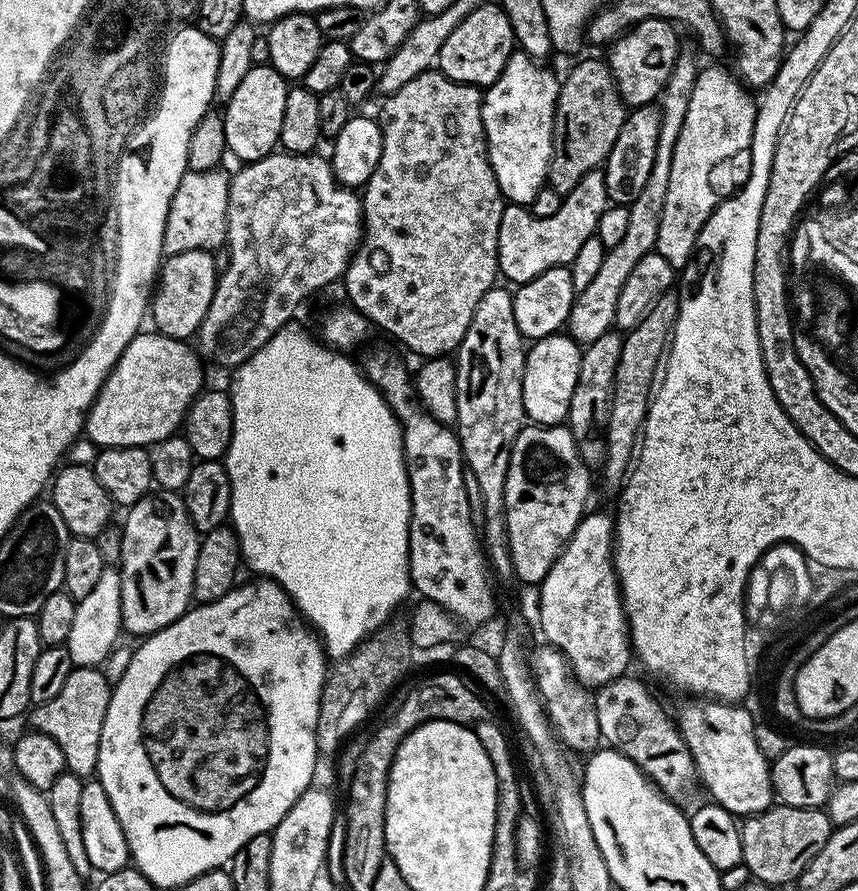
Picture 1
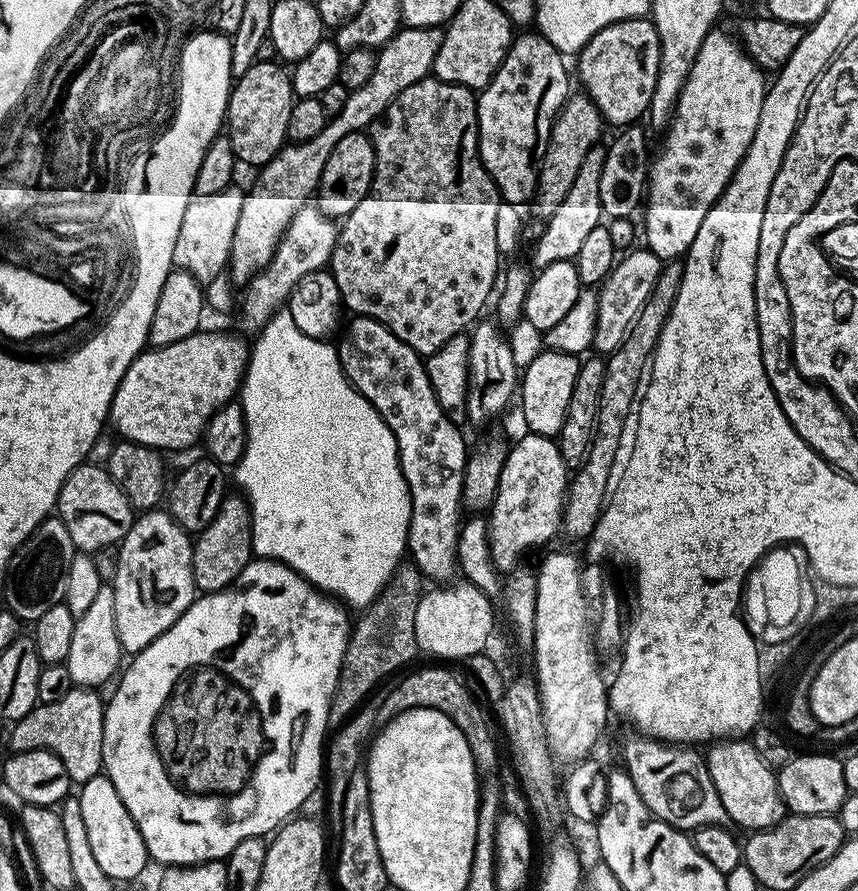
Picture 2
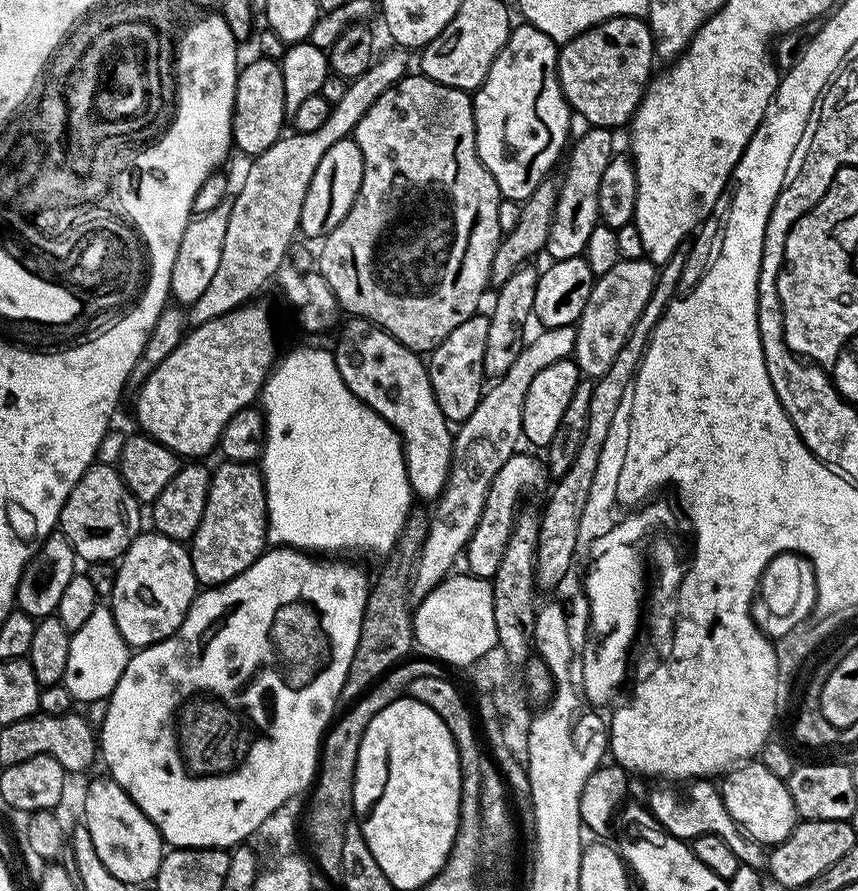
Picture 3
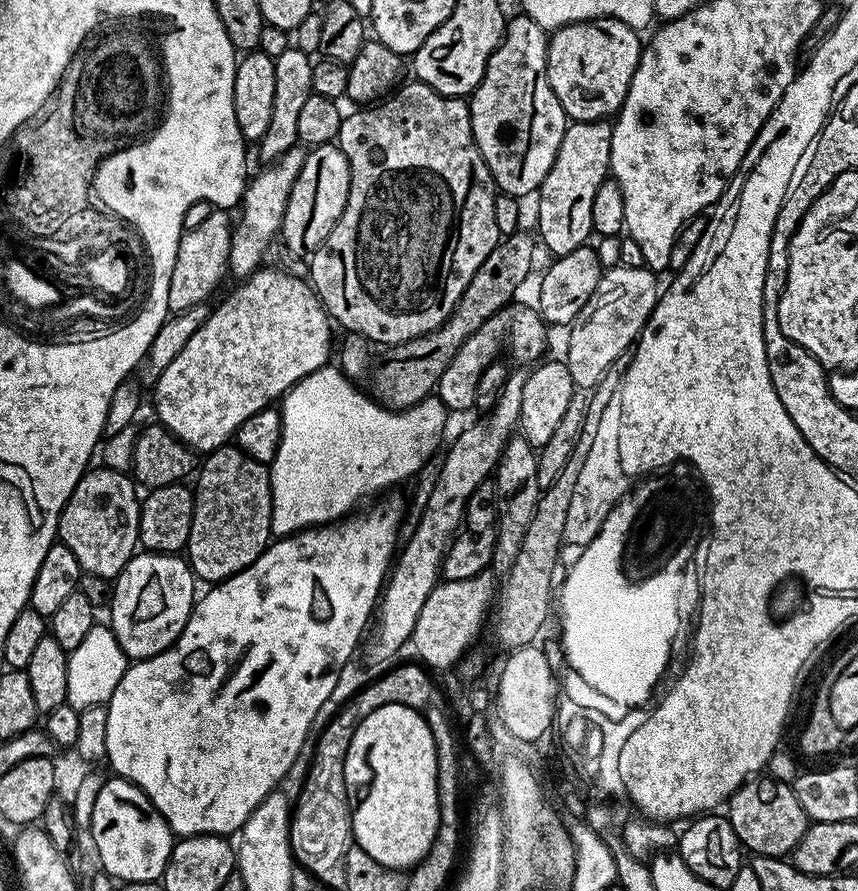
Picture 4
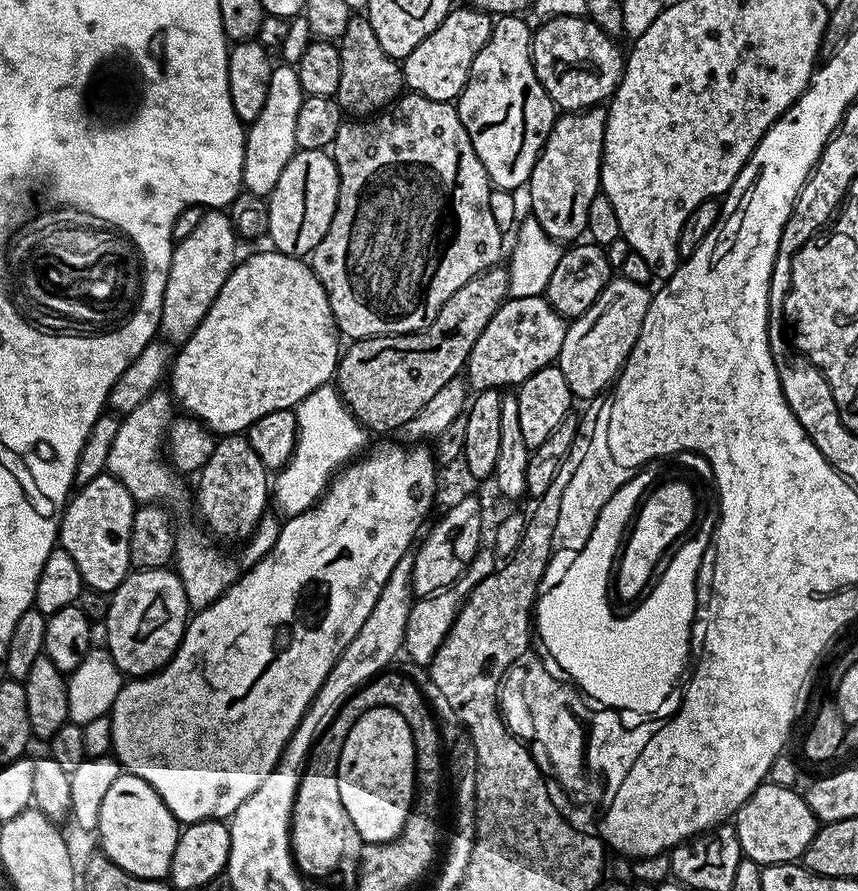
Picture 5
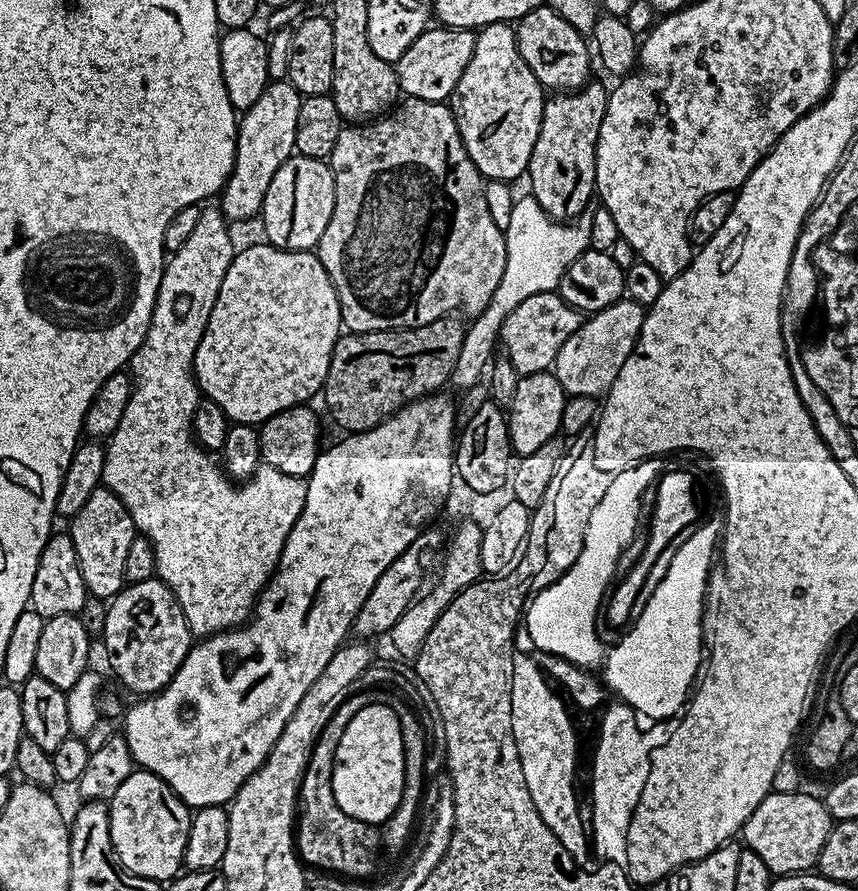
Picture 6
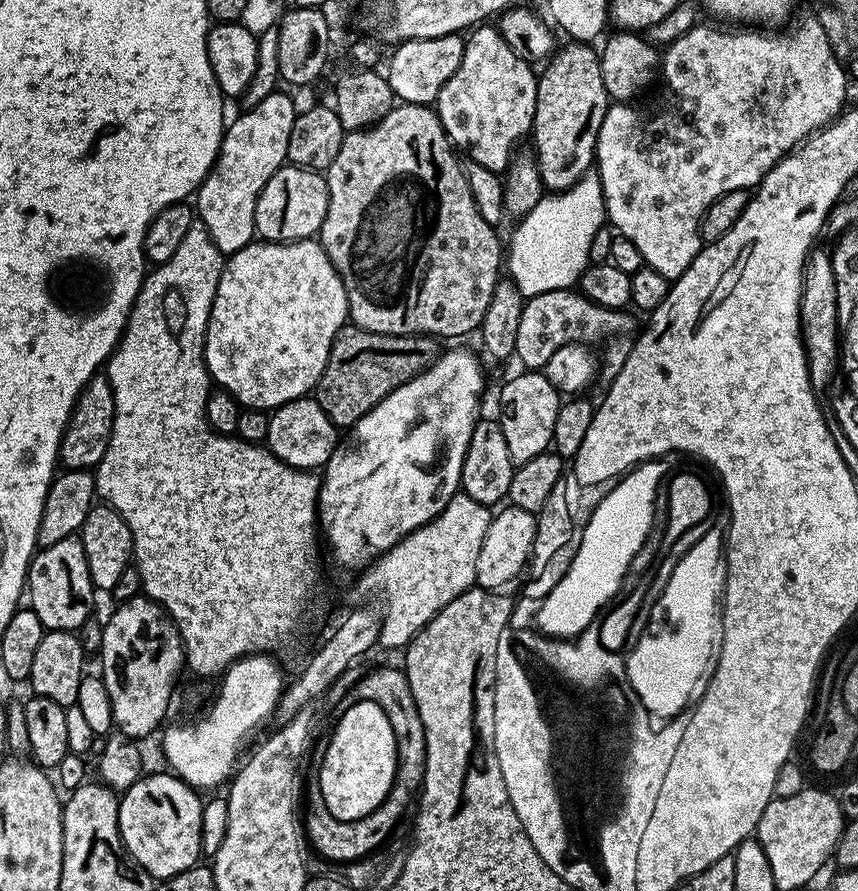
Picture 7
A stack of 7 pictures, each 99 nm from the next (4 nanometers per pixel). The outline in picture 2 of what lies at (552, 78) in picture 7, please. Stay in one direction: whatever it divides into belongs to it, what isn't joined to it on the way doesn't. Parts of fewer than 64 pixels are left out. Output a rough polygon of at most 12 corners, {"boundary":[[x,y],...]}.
{"boundary":[[605,149],[586,154],[566,202],[547,217],[537,269],[572,260],[601,223]]}

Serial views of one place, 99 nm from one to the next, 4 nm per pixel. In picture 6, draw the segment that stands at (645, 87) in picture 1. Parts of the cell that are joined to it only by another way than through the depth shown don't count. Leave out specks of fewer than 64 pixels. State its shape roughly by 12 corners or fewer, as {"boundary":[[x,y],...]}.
{"boundary":[[551,6],[514,27],[518,54],[545,89],[589,83],[585,33]]}

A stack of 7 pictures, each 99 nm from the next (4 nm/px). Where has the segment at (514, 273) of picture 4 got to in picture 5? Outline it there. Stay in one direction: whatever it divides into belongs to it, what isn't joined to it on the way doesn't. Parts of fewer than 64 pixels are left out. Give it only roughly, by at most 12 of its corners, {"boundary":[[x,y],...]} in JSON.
{"boundary":[[493,266],[421,332],[351,341],[334,387],[369,433],[403,429],[465,371],[508,297]]}

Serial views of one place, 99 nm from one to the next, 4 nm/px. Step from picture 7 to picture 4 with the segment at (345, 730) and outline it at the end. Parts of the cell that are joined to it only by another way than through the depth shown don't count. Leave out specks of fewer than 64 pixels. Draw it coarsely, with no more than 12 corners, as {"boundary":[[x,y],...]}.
{"boundary":[[362,718],[344,783],[355,847],[415,868],[440,826],[426,718]]}

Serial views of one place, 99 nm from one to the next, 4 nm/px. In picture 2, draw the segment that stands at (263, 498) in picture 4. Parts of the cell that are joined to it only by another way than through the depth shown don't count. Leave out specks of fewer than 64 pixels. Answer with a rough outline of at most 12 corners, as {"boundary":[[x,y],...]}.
{"boundary":[[225,495],[192,546],[204,594],[229,588],[254,559],[252,511]]}

